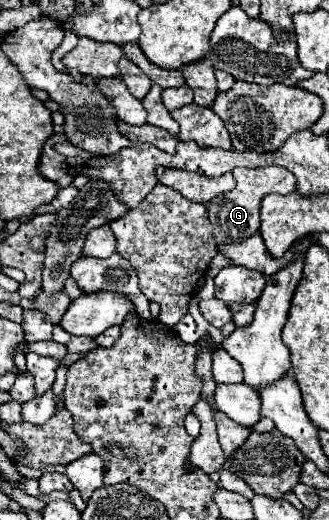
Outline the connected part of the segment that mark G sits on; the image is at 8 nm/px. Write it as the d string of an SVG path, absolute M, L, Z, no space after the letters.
M236 167L232 173L236 179L236 189L222 193L220 197L214 197L210 203L206 203L206 209L210 213L210 223L214 227L214 235L218 243L238 243L248 239L260 229L260 203L264 195L270 193L288 195L296 191L294 175L280 167L260 167L260 169Z

